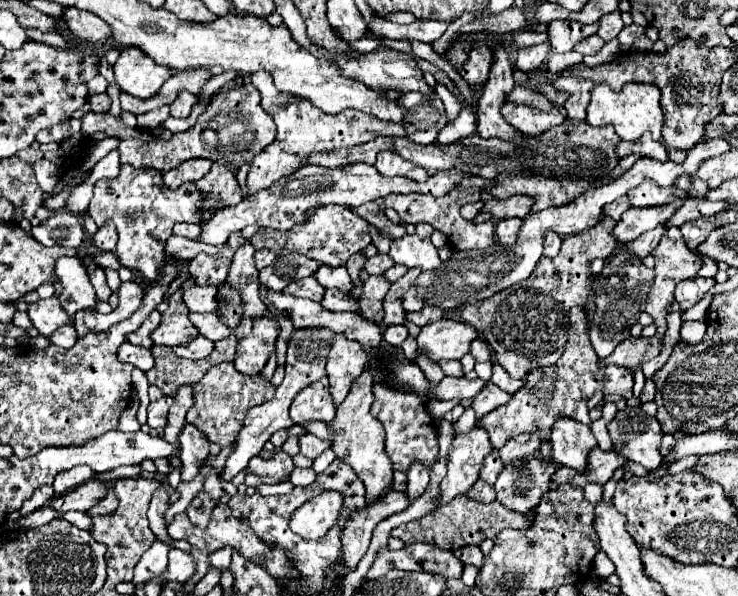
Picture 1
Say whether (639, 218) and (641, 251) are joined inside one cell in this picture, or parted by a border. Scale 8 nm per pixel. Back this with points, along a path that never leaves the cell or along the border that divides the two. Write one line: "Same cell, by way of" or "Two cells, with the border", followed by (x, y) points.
Two cells, with the border (626, 245), (635, 241), (640, 235), (655, 229), (658, 225), (667, 223)

